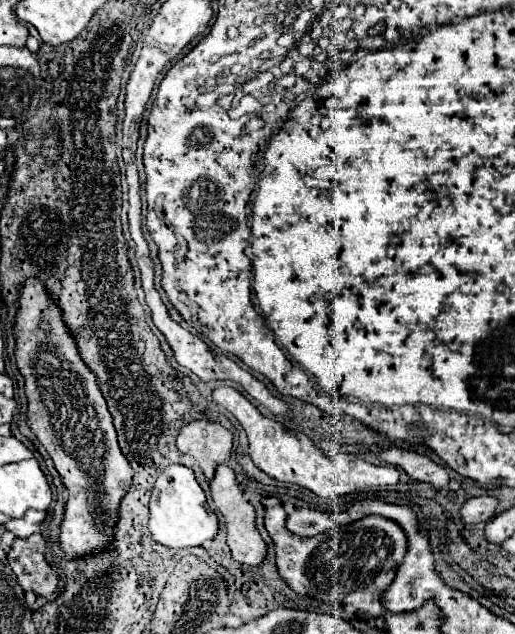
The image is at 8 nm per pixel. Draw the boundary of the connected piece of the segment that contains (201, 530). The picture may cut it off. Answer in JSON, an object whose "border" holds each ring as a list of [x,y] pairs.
{"border":[[[173,464],[163,470],[161,478],[157,478],[151,500],[149,500],[147,528],[149,528],[151,538],[157,544],[163,544],[169,548],[201,546],[203,542],[211,540],[217,534],[217,530],[219,530],[217,516],[207,508],[207,498],[205,498],[201,486],[197,484],[191,468]]]}

